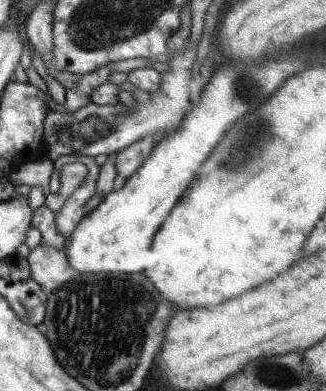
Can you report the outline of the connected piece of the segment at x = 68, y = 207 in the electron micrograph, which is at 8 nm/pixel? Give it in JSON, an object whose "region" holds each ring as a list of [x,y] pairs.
{"region":[[[61,152],[59,157],[53,161],[54,172],[50,177],[51,193],[57,193],[58,189],[61,187],[60,173],[62,167],[65,164],[73,162],[85,164],[85,167],[87,167],[87,177],[83,179],[83,183],[79,185],[79,189],[75,189],[73,193],[67,197],[67,201],[63,204],[63,208],[56,214],[55,223],[57,229],[67,239],[69,239],[70,235],[75,231],[80,220],[84,218],[85,211],[83,211],[83,206],[96,194],[95,190],[97,189],[97,185],[95,183],[101,171],[100,165],[97,164],[95,158]]]}

